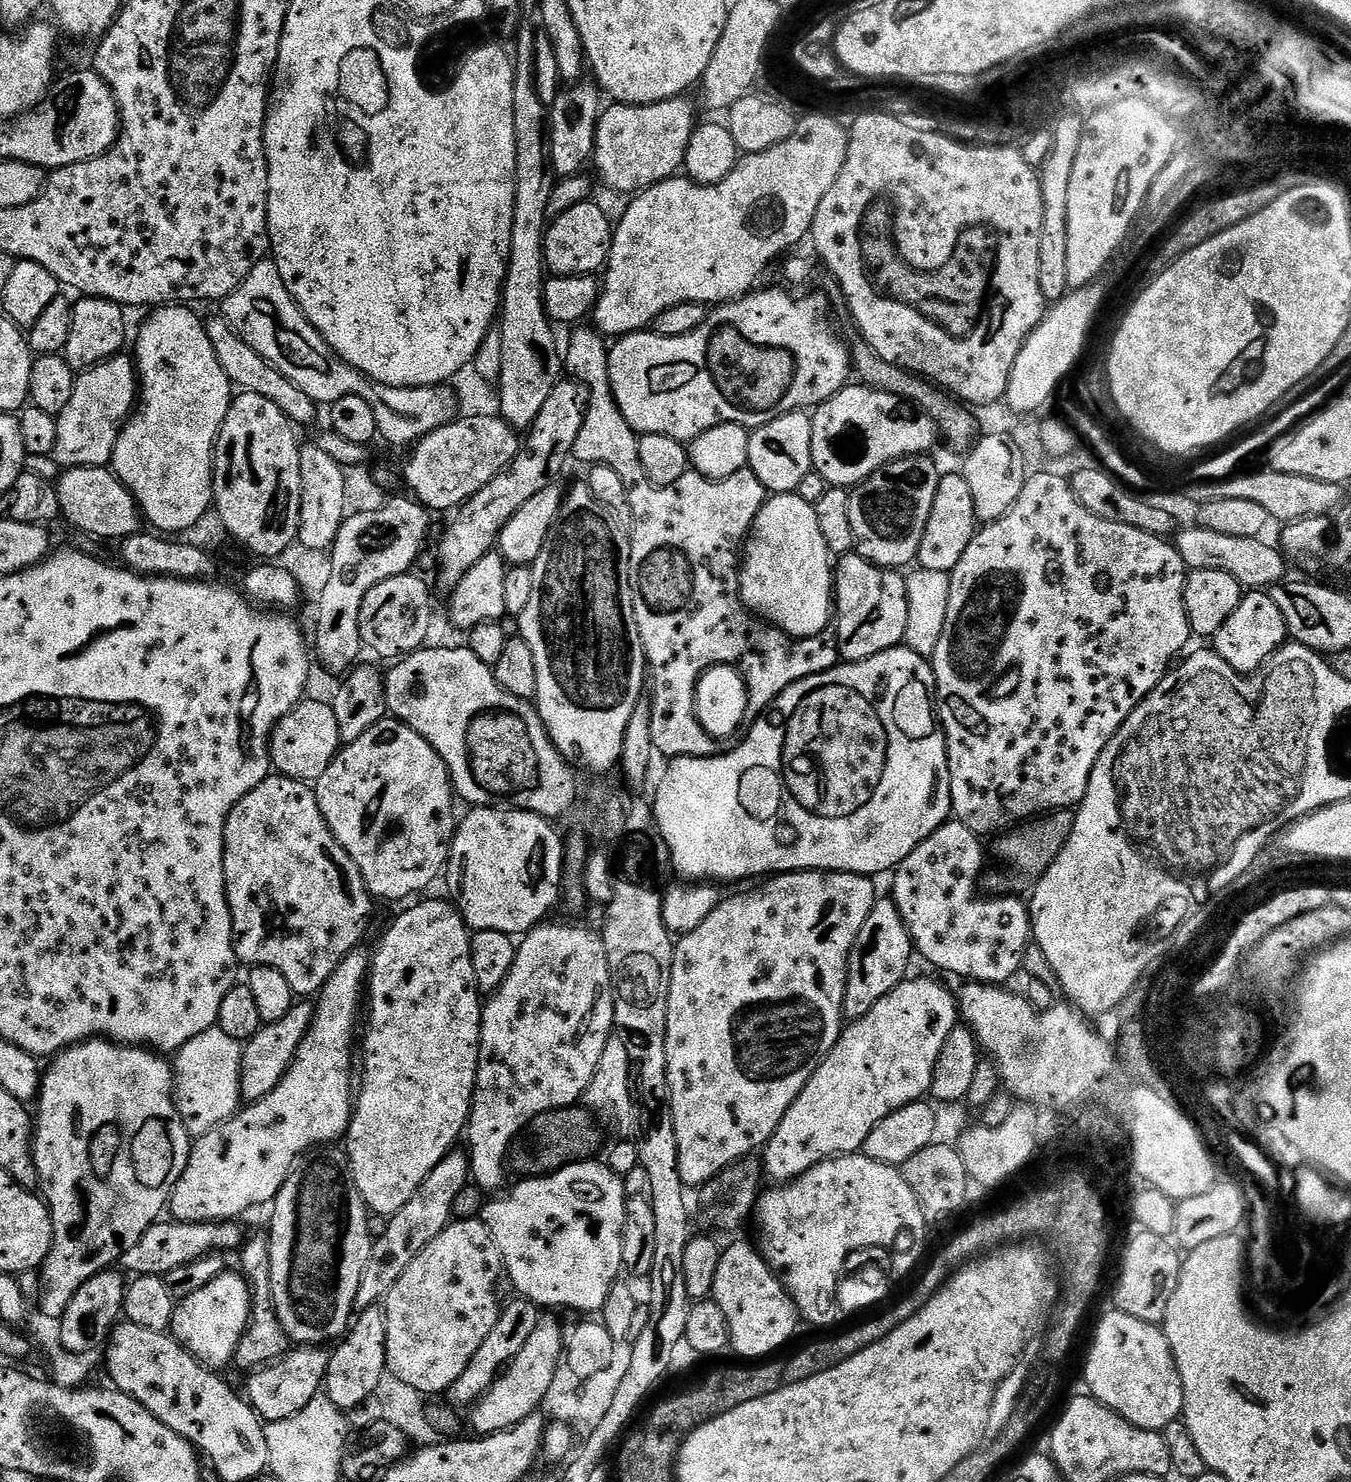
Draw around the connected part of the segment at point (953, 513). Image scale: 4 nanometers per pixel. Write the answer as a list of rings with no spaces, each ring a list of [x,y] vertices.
[[[941,475],[938,490],[934,494],[934,506],[930,510],[930,518],[921,536],[915,563],[926,570],[942,570],[950,574],[954,566],[962,562],[962,554],[966,554],[966,546],[970,546],[977,531],[976,512],[970,498],[970,488],[966,486],[963,475]]]

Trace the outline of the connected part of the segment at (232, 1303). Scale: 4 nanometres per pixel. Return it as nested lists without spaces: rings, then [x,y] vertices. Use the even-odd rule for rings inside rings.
[[[225,1270],[214,1282],[202,1286],[190,1298],[177,1303],[172,1315],[171,1335],[195,1360],[209,1370],[224,1370],[236,1359],[236,1347],[248,1328],[252,1313],[252,1295],[239,1271]]]

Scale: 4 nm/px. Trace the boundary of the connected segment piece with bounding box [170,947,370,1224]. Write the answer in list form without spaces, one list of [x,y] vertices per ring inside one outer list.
[[[358,947],[346,958],[342,958],[338,970],[330,974],[320,989],[314,1000],[316,1013],[310,1030],[306,1038],[302,1038],[302,1046],[298,1046],[298,1054],[294,1054],[294,1062],[290,1070],[286,1070],[282,1082],[278,1082],[278,1086],[274,1086],[266,1098],[249,1103],[232,1119],[218,1125],[193,1143],[186,1170],[172,1191],[170,1216],[172,1212],[173,1221],[210,1224],[236,1220],[243,1212],[248,1212],[259,1204],[271,1205],[305,1153],[317,1146],[331,1145],[339,1136],[341,1139],[347,1133],[354,1107],[354,1045],[358,1040],[358,1021],[362,1016],[362,997],[366,992],[365,984],[370,967],[369,953],[364,951],[363,947]]]

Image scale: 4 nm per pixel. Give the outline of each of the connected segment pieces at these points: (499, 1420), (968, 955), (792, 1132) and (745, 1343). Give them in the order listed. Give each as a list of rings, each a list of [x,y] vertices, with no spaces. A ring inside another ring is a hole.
[[[548,1318],[541,1319],[534,1334],[526,1338],[526,1346],[518,1350],[516,1357],[508,1363],[492,1385],[484,1391],[483,1396],[471,1405],[472,1428],[477,1437],[493,1436],[499,1432],[518,1426],[526,1418],[537,1415],[543,1405],[547,1390],[554,1380],[556,1371],[560,1368],[565,1355],[565,1333]]]
[[[955,818],[949,819],[941,828],[934,830],[934,834],[930,834],[930,838],[923,840],[923,842],[921,842],[921,844],[919,844],[919,846],[917,846],[917,848],[891,873],[892,892],[890,892],[890,898],[898,906],[898,914],[910,934],[912,947],[918,953],[919,959],[921,956],[922,959],[929,960],[934,967],[941,968],[942,971],[949,972],[952,976],[961,976],[961,981],[964,982],[1004,986],[1011,981],[1012,975],[1015,974],[1015,972],[1021,971],[1023,964],[1020,963],[1023,962],[1024,955],[1028,952],[1028,944],[1030,948],[1030,941],[1032,940],[1032,917],[1030,915],[1029,905],[1025,903],[1025,901],[1023,904],[1020,898],[1017,898],[1015,895],[1000,894],[995,898],[988,898],[992,900],[979,900],[979,898],[976,897],[976,884],[978,888],[978,881],[982,876],[980,867],[984,864],[984,848],[980,844],[983,844],[981,837],[974,835],[966,826],[959,824]]]
[[[905,978],[897,988],[890,990],[890,994],[886,994],[886,998],[874,1002],[874,1010],[870,1010],[862,1018],[851,1021],[841,1031],[836,1045],[829,1050],[827,1058],[820,1063],[816,1073],[806,1082],[806,1086],[800,1091],[798,1098],[790,1106],[790,1110],[786,1110],[782,1122],[778,1122],[778,1130],[774,1130],[774,1134],[768,1140],[768,1143],[764,1145],[762,1149],[762,1155],[764,1155],[762,1172],[767,1179],[769,1176],[772,1182],[796,1180],[803,1172],[814,1167],[815,1164],[821,1164],[824,1160],[831,1160],[834,1156],[859,1153],[864,1147],[866,1134],[870,1130],[874,1130],[874,1126],[878,1126],[878,1122],[882,1122],[882,1118],[894,1114],[894,1110],[898,1110],[902,1106],[923,1101],[929,1095],[932,1087],[932,1075],[934,1074],[934,1062],[938,1062],[938,1054],[942,1054],[942,1045],[946,1042],[946,1038],[950,1038],[950,1030],[958,1027],[958,1000],[953,993],[951,996],[936,980],[912,979]]]
[[[740,1240],[725,1247],[720,1254],[718,1268],[714,1270],[714,1286],[710,1297],[728,1323],[728,1338],[731,1351],[745,1356],[745,1361],[756,1362],[768,1358],[792,1336],[798,1325],[798,1317],[792,1300],[784,1291],[784,1285],[777,1273],[769,1268],[757,1247]]]

